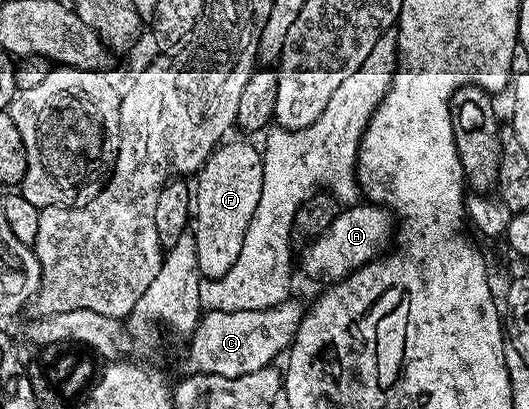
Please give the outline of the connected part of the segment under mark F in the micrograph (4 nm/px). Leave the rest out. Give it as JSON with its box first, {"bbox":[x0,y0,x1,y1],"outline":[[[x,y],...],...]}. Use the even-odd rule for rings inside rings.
{"bbox":[193,140,263,280],"outline":[[[243,140],[220,143],[197,173],[193,184],[193,235],[197,242],[197,266],[200,277],[216,280],[237,262],[241,246],[245,246],[245,230],[261,199],[263,158],[260,149]]]}

